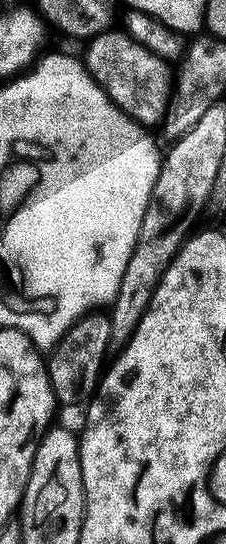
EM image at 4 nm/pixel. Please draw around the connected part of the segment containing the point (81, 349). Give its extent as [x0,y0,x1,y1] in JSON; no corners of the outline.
[48,310,112,405]

